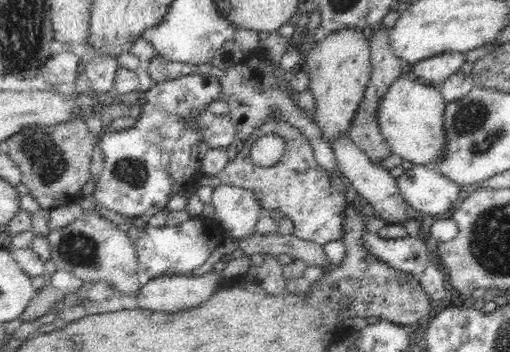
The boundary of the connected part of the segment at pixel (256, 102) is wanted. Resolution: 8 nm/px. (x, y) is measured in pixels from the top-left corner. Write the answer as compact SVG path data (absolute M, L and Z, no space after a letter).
M268 51L252 53L252 55L244 57L240 63L226 67L226 69L219 69L211 63L190 65L178 61L168 61L159 55L152 56L146 66L149 69L152 85L162 83L162 81L172 81L172 79L178 79L178 77L184 77L184 75L198 75L198 73L207 77L216 77L220 81L222 87L220 100L228 103L228 114L235 127L234 141L226 149L230 162L234 161L240 151L239 149L252 138L256 129L262 127L268 120L282 116L284 122L298 128L306 136L313 147L313 154L319 168L327 174L338 174L338 163L334 158L334 150L330 147L328 141L322 137L320 126L314 123L309 113L295 105L288 95L287 86L291 83L290 75L281 68L278 69L274 66L272 56Z

